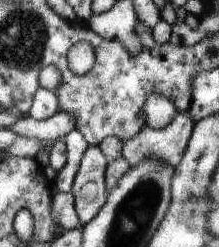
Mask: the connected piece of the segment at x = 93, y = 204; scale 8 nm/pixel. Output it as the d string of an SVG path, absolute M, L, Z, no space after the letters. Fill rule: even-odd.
M88 147L82 153L74 183L70 193L76 199L76 213L80 217L78 227L84 227L106 203L108 187L106 187L106 165L108 157L100 151L100 147Z

